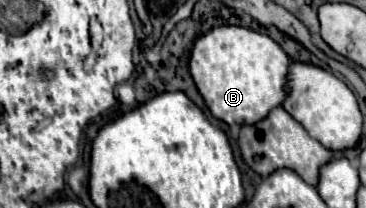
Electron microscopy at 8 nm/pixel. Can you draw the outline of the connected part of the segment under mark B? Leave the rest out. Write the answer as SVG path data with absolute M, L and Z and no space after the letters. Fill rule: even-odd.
M235 25L215 27L201 35L191 51L189 71L209 111L227 125L253 125L287 97L289 57L271 37Z

